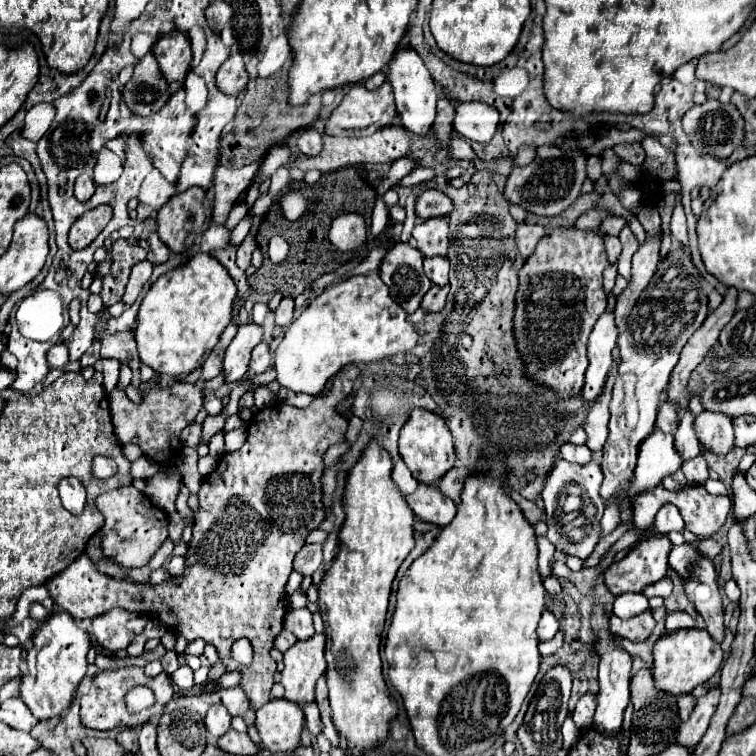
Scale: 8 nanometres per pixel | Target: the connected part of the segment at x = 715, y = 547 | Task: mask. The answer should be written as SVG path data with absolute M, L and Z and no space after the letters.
M708 537L708 539L702 539L700 543L698 543L698 549L702 551L702 553L708 553L708 557L716 557L720 551L722 551L722 547L712 539L712 537Z

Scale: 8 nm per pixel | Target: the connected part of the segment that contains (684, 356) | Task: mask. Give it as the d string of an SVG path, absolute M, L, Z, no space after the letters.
M730 287L726 291L722 303L718 305L718 309L708 313L702 327L688 339L688 343L684 345L684 349L680 353L680 361L678 361L676 369L672 371L672 381L668 383L668 399L680 401L680 417L684 415L684 409L688 405L688 397L684 397L688 377L690 377L692 369L706 357L708 349L718 341L722 327L732 319L734 311L736 311L736 295L738 295L738 291L734 287Z

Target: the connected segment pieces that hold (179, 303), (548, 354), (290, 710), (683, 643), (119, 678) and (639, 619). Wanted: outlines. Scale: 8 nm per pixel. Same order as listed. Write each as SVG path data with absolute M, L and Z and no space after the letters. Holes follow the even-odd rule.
M198 253L186 265L164 273L150 287L138 311L138 327L134 329L134 335L140 361L160 375L184 379L194 369L202 367L218 343L232 319L234 299L236 285L232 277L210 253Z
M574 225L556 227L540 239L536 251L520 269L514 317L518 349L524 355L526 373L556 389L558 397L570 397L582 389L588 367L588 337L608 305L602 285L602 271L608 267L604 237L602 231L582 231Z
M272 699L256 711L256 729L268 751L288 753L300 747L304 713L292 701Z
M680 629L662 635L654 643L654 681L658 689L672 695L690 693L696 685L706 683L722 665L722 647L706 629Z
M122 667L122 669L110 669L110 671L102 671L94 677L92 687L88 691L88 695L84 695L80 699L82 703L82 723L90 729L114 729L114 727L142 727L144 723L148 723L152 717L160 717L164 713L166 703L172 699L174 687L172 687L172 679L170 675L166 675L164 671L158 677L148 677L144 675L142 667ZM136 685L146 685L150 687L154 693L158 693L156 705L148 711L142 713L128 713L124 707L124 693L130 691Z
M652 609L640 613L632 619L626 619L626 621L618 619L616 615L610 617L610 629L614 633L620 633L622 637L626 637L630 641L644 641L646 637L650 637L654 625L656 625L656 621L652 617Z

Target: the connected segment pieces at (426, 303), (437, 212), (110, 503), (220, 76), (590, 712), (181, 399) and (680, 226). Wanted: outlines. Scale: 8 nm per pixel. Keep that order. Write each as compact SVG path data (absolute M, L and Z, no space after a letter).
M432 285L430 291L424 295L422 299L422 307L426 311L440 311L446 303L446 295L448 295L448 289L450 285L444 285L444 287L438 287L438 285Z
M424 189L416 199L416 215L420 219L448 215L452 211L452 201L436 189Z
M118 487L106 491L94 499L94 505L106 519L104 527L100 529L104 537L104 555L114 559L122 567L144 567L148 559L168 539L168 515L162 509L154 507L148 501L148 497L140 493L136 487Z
M236 51L232 53L224 63L222 67L218 69L216 73L216 83L218 87L228 93L228 95L234 95L242 89L246 89L246 83L248 83L248 73L244 69L244 59L242 59L242 53Z
M584 693L578 703L576 703L576 709L572 711L572 719L576 721L576 727L578 729L584 729L584 727L590 727L592 725L592 719L594 719L594 711L596 711L596 693Z
M176 381L170 387L164 389L150 389L142 395L140 403L132 403L122 389L114 389L110 393L110 413L116 429L116 437L120 439L122 445L132 443L132 439L138 439L140 449L150 461L158 461L158 455L162 455L166 449L170 453L176 453L180 447L180 441L174 439L176 433L182 433L184 427L194 423L196 413L204 405L204 391L196 383L186 383L186 381Z
M676 193L676 203L674 203L674 213L672 213L670 231L672 231L672 235L674 235L674 237L676 237L680 243L688 245L688 233L686 233L686 215L684 215L684 207L682 207L682 201L680 201L678 193Z

